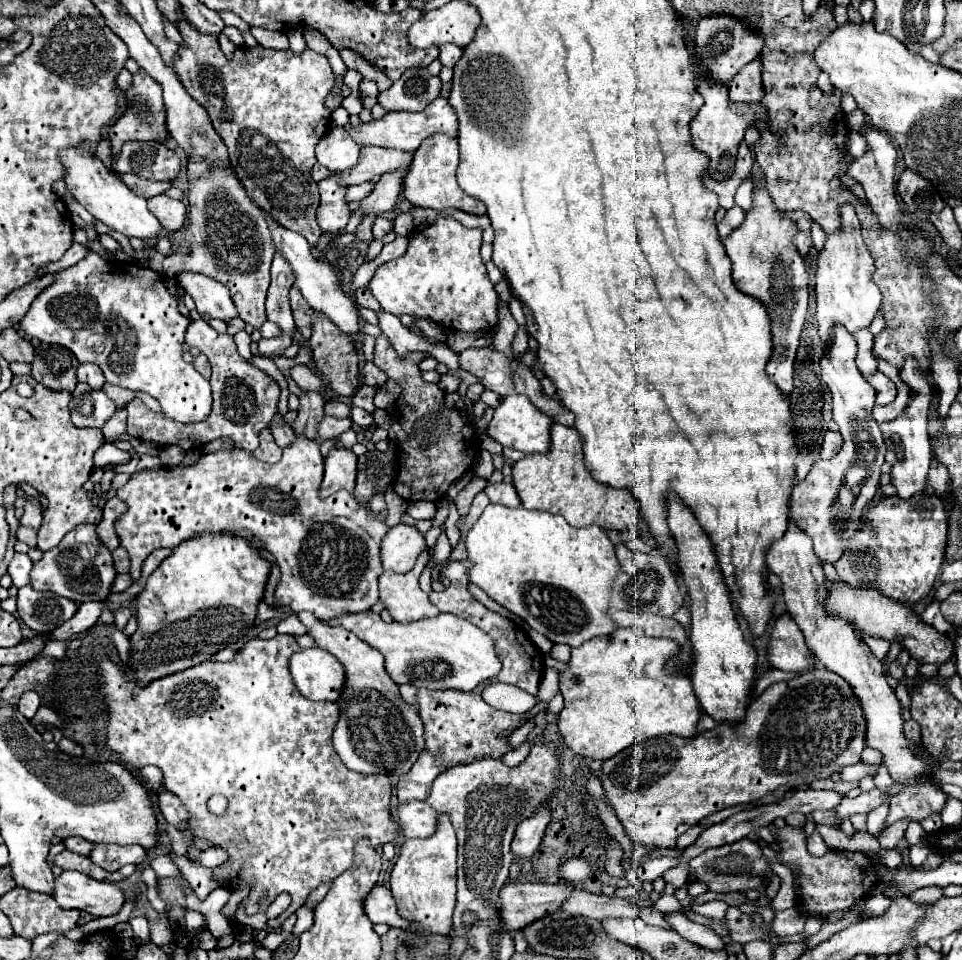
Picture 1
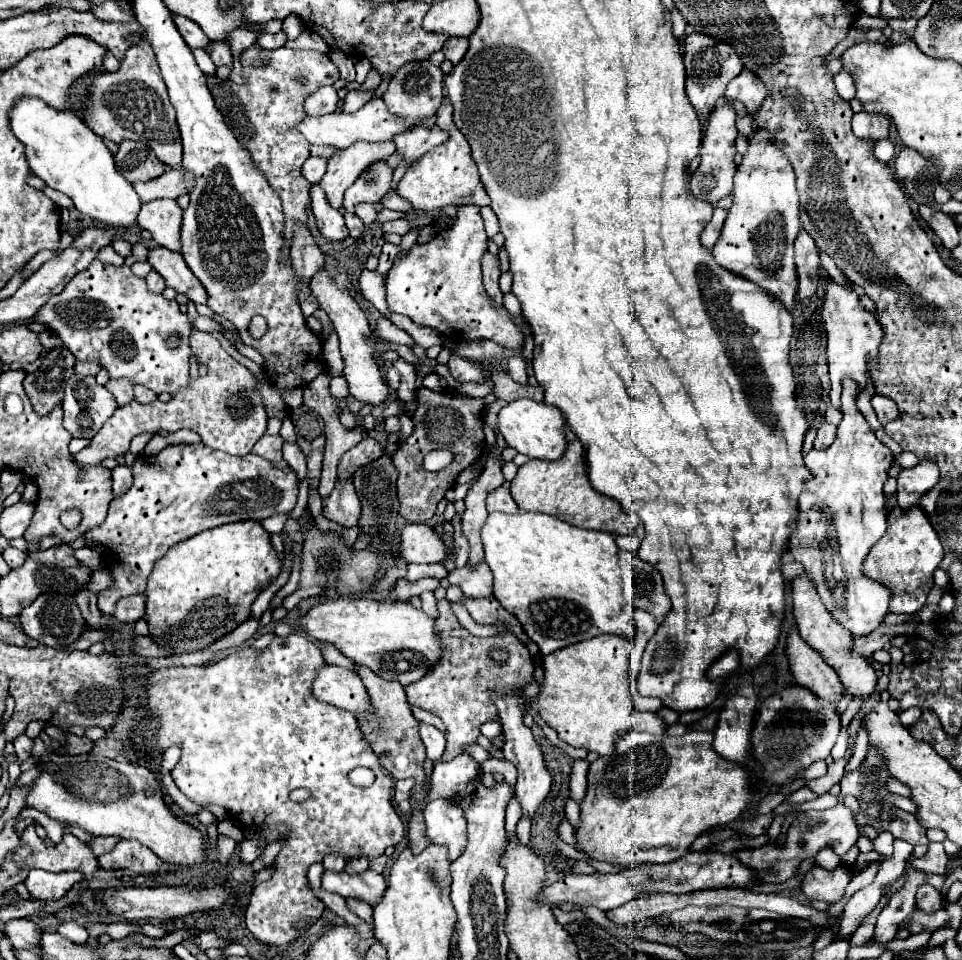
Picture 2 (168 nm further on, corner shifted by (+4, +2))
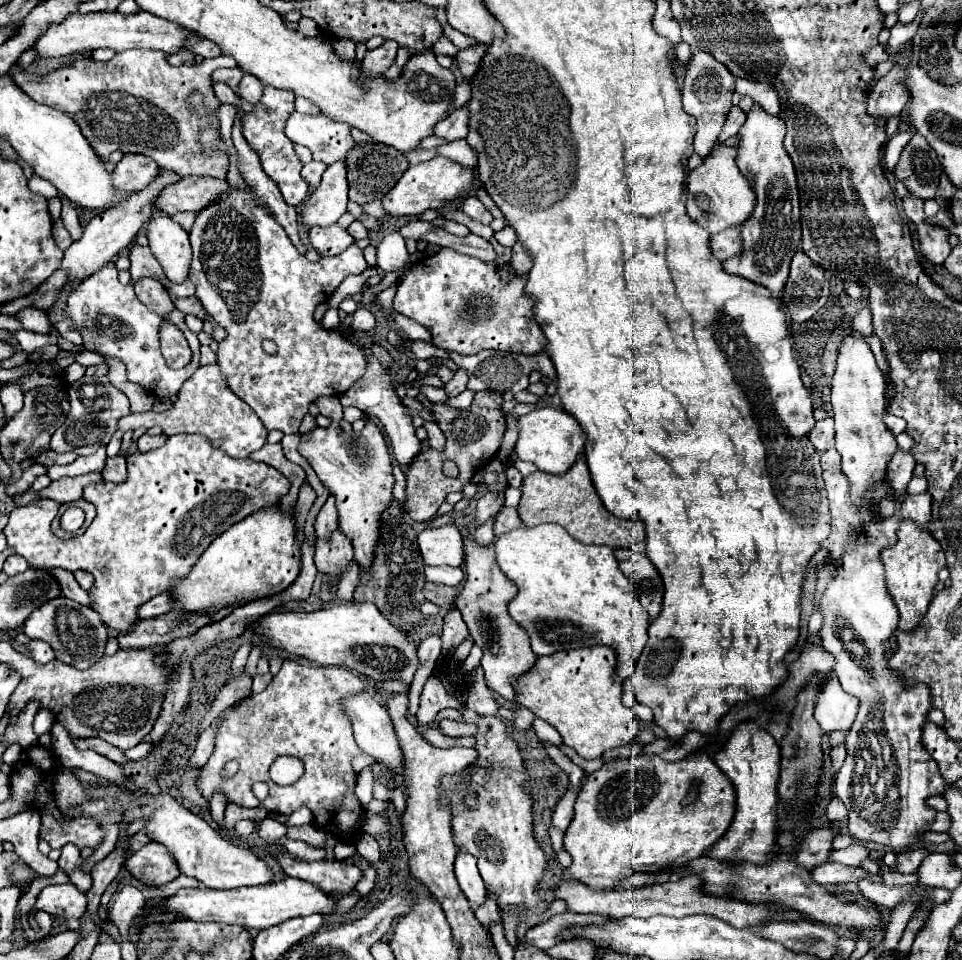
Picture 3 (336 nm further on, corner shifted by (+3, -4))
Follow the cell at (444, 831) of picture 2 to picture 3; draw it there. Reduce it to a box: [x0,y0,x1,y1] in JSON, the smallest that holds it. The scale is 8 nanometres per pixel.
[455,850,487,908]

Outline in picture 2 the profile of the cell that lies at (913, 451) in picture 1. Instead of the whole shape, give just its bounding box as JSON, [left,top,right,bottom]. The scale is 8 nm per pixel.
[896,458,938,508]

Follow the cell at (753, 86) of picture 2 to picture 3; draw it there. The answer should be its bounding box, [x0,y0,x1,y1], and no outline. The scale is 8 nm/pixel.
[735,78,781,116]

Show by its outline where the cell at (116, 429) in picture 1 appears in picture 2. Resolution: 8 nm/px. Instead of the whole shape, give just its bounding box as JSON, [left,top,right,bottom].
[106,378,134,406]

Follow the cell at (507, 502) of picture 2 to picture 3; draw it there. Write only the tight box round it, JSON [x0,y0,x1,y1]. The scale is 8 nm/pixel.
[495,508,521,538]

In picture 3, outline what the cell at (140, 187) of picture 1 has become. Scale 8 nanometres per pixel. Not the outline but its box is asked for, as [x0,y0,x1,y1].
[157,176,229,216]

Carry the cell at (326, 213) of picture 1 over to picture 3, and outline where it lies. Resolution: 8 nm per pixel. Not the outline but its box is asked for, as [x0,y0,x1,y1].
[309,224,355,256]

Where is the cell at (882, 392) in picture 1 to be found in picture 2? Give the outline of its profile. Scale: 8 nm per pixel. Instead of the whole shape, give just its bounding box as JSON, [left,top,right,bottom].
[872,394,898,424]

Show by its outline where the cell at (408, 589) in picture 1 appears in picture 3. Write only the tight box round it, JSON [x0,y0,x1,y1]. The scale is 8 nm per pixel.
[425,566,463,586]

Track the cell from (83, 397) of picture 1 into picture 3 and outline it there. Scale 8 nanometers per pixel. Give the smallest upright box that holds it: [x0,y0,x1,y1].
[51,376,131,456]

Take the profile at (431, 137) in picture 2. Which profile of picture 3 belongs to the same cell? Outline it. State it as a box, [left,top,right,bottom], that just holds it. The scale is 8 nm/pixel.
[435,106,469,142]

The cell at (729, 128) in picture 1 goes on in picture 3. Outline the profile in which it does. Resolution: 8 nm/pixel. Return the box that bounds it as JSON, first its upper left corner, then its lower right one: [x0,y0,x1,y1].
[687,144,755,234]

